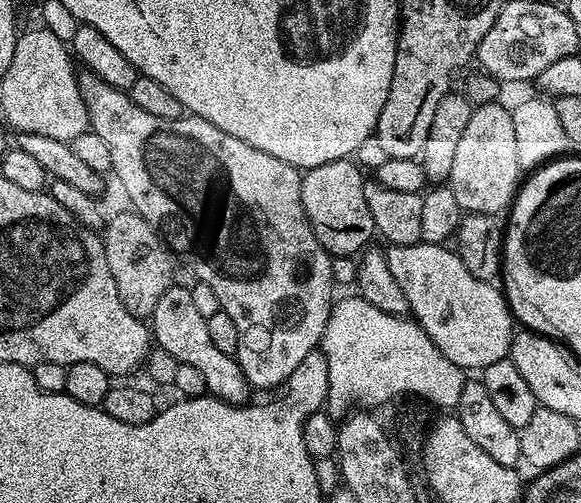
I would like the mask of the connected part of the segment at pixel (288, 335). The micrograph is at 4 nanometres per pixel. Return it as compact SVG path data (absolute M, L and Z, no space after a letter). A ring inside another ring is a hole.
M78 73L77 83L79 92L87 104L89 130L103 136L107 148L111 148L111 164L113 165L111 174L112 177L115 176L121 181L121 186L125 189L126 196L129 197L128 205L136 213L142 214L159 231L166 246L180 261L182 258L183 261L189 262L190 268L198 274L196 277L209 284L219 298L221 312L231 316L232 323L238 329L238 348L235 357L243 368L243 376L247 376L250 387L257 389L258 386L261 390L273 390L276 386L283 385L284 382L286 385L292 379L295 368L299 368L299 363L318 349L329 319L329 311L333 309L335 301L335 293L333 294L335 283L331 276L333 258L325 251L323 244L319 244L307 220L307 212L303 208L301 199L301 174L298 167L287 164L267 152L259 152L259 148L251 148L251 144L239 140L239 136L231 136L223 132L223 128L215 128L215 124L202 118L182 116L175 120L159 120L159 116L150 116L148 112L143 112L143 108L139 108L139 104L135 104L135 100L129 98L126 91L111 88L111 84L103 84L103 80L99 80L99 76L94 74Z

